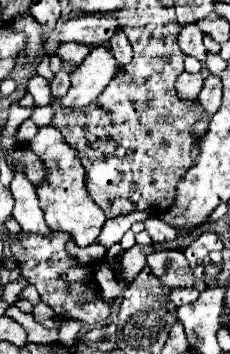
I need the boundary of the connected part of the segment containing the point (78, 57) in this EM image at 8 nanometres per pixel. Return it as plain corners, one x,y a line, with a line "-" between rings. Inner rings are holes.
67,42
67,44
61,44
59,50
57,50
57,56
71,66
77,66
81,64
81,60
89,54
89,46
85,44
79,44
79,42

